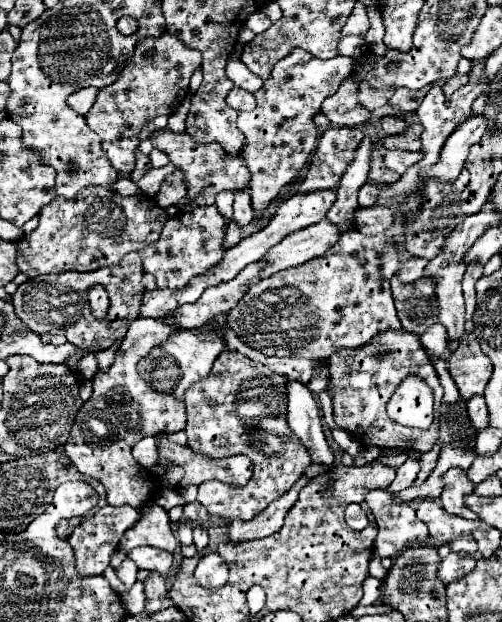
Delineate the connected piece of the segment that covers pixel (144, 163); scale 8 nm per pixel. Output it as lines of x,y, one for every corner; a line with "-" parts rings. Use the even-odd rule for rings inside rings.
138,151
138,153
136,153
136,169
134,169
134,173
130,175
130,177
134,179
134,183
138,183
138,181
144,177
144,173
148,173
150,169
152,169
152,165
150,165
150,157

